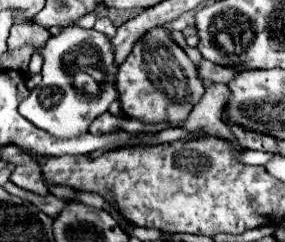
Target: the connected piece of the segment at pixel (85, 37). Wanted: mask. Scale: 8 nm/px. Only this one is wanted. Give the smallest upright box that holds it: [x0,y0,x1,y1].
[18,27,118,139]

